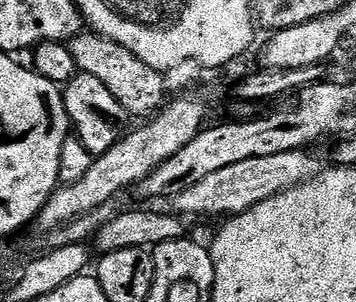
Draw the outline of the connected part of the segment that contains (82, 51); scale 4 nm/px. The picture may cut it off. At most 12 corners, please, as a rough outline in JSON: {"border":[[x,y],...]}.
{"border":[[95,32],[66,45],[131,117],[165,103],[165,75]]}

